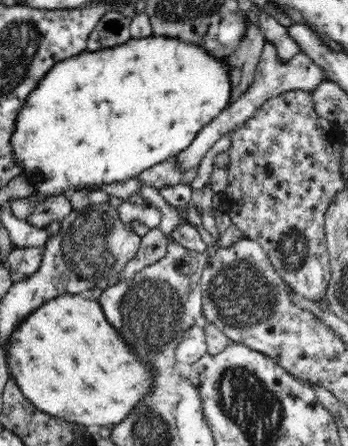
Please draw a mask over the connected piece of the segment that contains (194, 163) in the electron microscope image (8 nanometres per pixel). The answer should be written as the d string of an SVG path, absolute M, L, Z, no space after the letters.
M267 41L263 48L263 53L260 56L260 63L256 65L254 81L252 81L252 85L248 87L248 91L232 106L222 111L218 117L214 117L210 123L204 125L192 140L192 143L184 149L184 151L176 155L176 160L178 160L178 166L182 168L182 173L193 167L198 167L206 151L208 151L218 139L226 135L228 131L235 130L238 126L241 126L245 120L252 117L268 99L277 98L281 93L294 91L294 89L313 92L322 81L326 80L327 77L326 74L324 74L324 70L322 70L318 64L315 64L312 58L304 54L304 52L296 54L287 62L281 62L277 58L276 47L272 42Z

